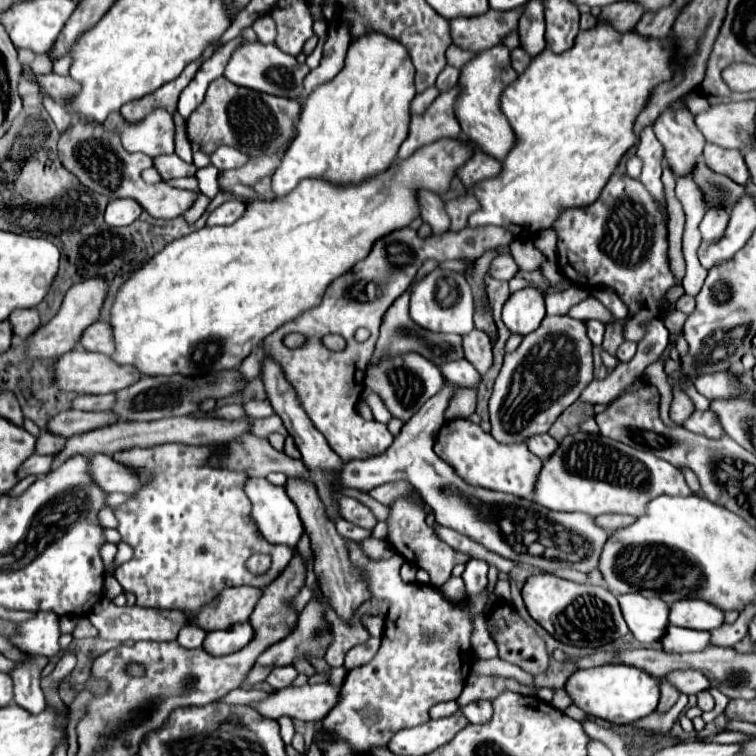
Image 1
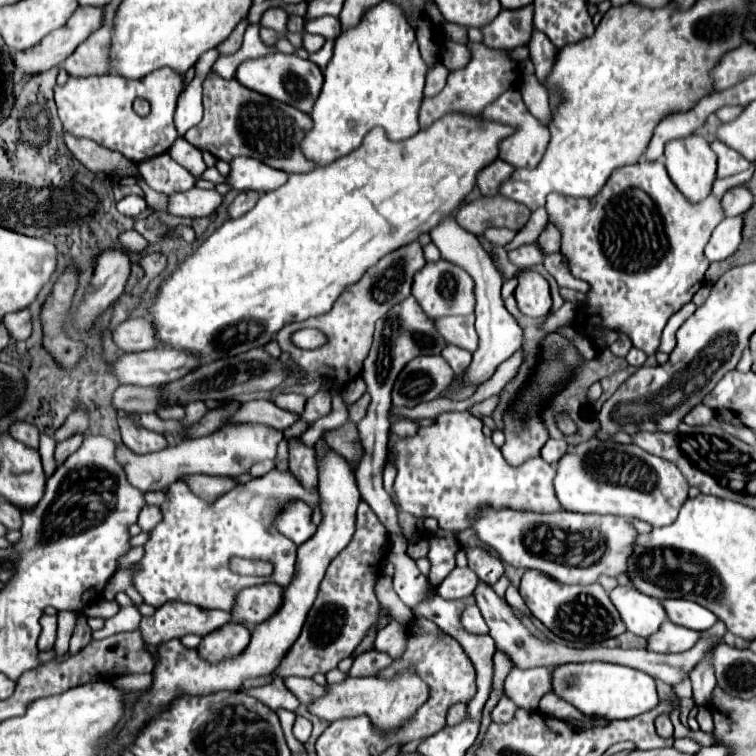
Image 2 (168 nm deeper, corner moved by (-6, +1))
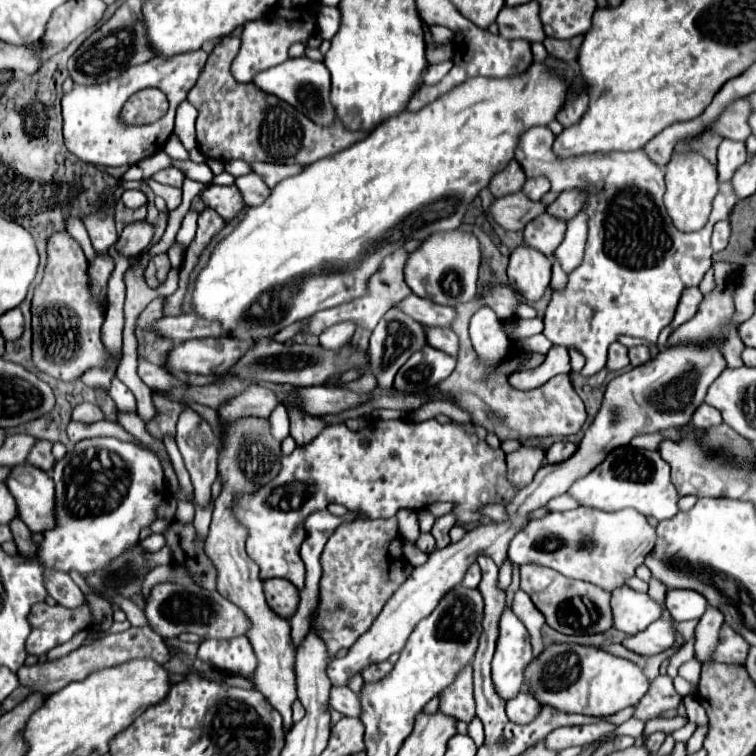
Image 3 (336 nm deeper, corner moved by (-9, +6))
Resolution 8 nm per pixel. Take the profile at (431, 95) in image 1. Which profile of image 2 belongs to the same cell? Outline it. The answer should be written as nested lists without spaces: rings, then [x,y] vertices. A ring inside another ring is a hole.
[[[438,64],[436,68],[430,68],[428,70],[428,76],[426,76],[426,88],[424,88],[424,96],[426,98],[432,98],[436,96],[438,92],[442,92],[442,88],[446,86],[446,80],[448,80],[448,70],[444,64]]]

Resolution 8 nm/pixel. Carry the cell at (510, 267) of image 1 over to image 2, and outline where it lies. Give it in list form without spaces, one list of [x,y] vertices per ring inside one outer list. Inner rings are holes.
[[[536,244],[520,246],[520,248],[512,250],[512,252],[508,254],[508,258],[510,258],[510,262],[512,262],[514,266],[518,266],[520,270],[528,270],[528,268],[532,268],[532,266],[536,266],[536,264],[540,264],[540,262],[544,260],[544,256],[542,256],[542,252],[538,250]]]

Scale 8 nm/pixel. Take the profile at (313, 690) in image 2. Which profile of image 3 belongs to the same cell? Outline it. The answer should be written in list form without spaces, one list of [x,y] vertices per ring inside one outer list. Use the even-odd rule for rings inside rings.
[[[331,687],[329,705],[345,717],[359,717],[359,697],[349,687]]]

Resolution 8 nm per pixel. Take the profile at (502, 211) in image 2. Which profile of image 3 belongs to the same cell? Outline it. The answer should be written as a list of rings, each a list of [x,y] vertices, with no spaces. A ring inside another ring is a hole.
[[[523,191],[495,199],[495,203],[491,205],[491,213],[493,213],[495,221],[503,229],[511,229],[511,231],[523,229],[531,219],[543,215],[545,211],[547,211],[547,207],[541,201],[527,199],[523,195]]]

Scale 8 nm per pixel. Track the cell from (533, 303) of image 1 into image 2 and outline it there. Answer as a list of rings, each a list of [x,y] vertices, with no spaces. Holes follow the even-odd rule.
[[[526,270],[518,276],[518,288],[514,292],[514,298],[518,302],[520,312],[530,318],[542,318],[552,308],[548,282],[532,270]]]

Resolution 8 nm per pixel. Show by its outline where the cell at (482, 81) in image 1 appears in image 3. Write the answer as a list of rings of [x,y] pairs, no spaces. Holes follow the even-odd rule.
[[[533,127],[527,133],[523,133],[515,159],[523,167],[525,175],[529,179],[533,177],[547,177],[551,183],[551,191],[561,193],[565,189],[587,189],[589,197],[585,201],[585,213],[589,215],[589,237],[585,245],[585,259],[583,263],[567,275],[567,285],[563,291],[555,291],[551,295],[551,301],[545,311],[545,329],[543,335],[553,345],[563,345],[567,349],[575,349],[585,357],[585,367],[579,371],[581,377],[591,377],[599,373],[607,363],[607,349],[611,343],[617,341],[619,335],[639,337],[649,343],[657,343],[657,337],[665,325],[673,321],[679,297],[683,289],[699,285],[705,271],[711,267],[711,229],[713,223],[727,219],[733,205],[737,203],[735,189],[731,183],[719,183],[719,191],[713,199],[713,211],[709,217],[707,227],[695,233],[681,233],[671,223],[665,205],[663,205],[663,193],[665,193],[665,181],[663,171],[657,167],[643,151],[631,151],[631,153],[595,153],[595,155],[579,155],[569,159],[559,159],[553,153],[553,133],[549,127]]]

